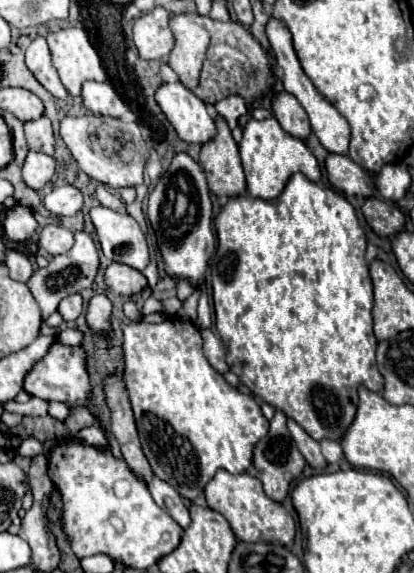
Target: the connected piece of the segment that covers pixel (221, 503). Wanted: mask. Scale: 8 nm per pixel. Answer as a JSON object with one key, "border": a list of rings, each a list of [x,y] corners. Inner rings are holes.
{"border":[[[218,471],[214,479],[206,485],[206,501],[212,511],[222,513],[234,535],[240,541],[246,543],[256,543],[256,541],[266,541],[272,545],[282,545],[282,547],[292,547],[294,545],[294,535],[296,535],[296,523],[292,515],[282,507],[282,503],[276,503],[266,497],[262,483],[248,475],[232,475],[228,471]]]}

